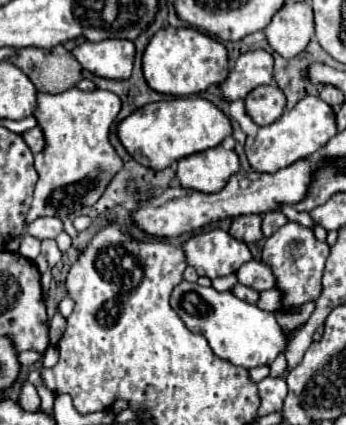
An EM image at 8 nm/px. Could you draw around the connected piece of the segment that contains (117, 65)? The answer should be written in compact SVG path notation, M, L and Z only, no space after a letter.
M115 38L103 42L83 42L75 46L73 56L95 76L129 80L135 62L135 44L131 40Z

